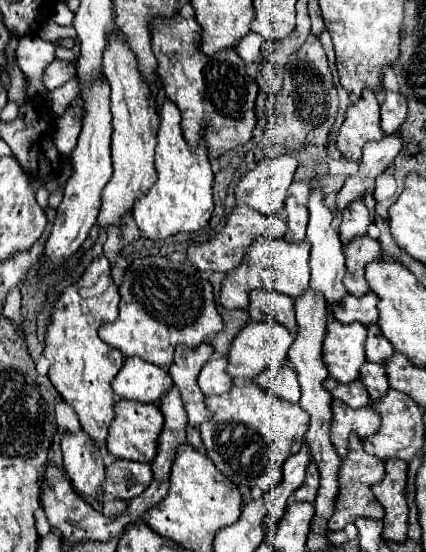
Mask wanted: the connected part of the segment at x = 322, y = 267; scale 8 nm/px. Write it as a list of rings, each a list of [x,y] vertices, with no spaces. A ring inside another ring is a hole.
[[[314,187],[310,191],[306,207],[308,207],[308,215],[310,215],[306,239],[312,243],[312,249],[310,249],[310,269],[312,269],[310,287],[314,291],[324,293],[326,303],[336,303],[336,301],[340,301],[348,293],[344,289],[344,285],[342,285],[342,277],[346,273],[346,265],[344,265],[344,253],[342,253],[342,243],[338,239],[338,231],[332,225],[334,217],[330,213],[330,209],[324,205],[324,195],[322,195],[320,187]]]

